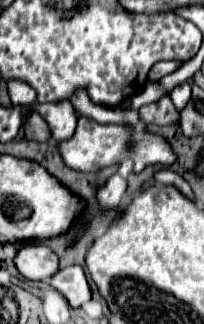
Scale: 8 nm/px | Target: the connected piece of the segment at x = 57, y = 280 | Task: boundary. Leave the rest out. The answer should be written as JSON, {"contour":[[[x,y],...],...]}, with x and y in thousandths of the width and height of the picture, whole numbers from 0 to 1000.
{"contour":[[[333,821],[333,827],[284,833],[245,858],[235,877],[265,883],[294,907],[314,907],[353,951],[392,951],[402,938],[422,938],[451,920],[441,877],[422,864],[402,821]]]}

